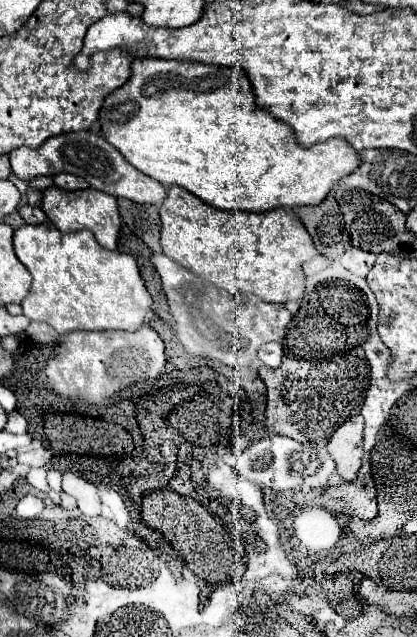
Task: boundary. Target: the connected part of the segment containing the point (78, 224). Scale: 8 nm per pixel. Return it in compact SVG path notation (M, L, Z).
M48 187L42 191L42 203L40 209L46 213L46 217L56 225L62 233L72 233L80 229L88 229L94 233L96 241L104 249L116 249L118 243L118 231L120 231L120 213L116 199L112 195L106 195L96 189L84 189L84 191L64 191L58 187Z

